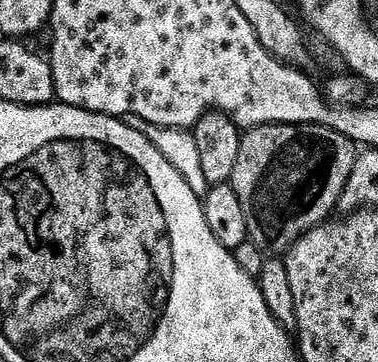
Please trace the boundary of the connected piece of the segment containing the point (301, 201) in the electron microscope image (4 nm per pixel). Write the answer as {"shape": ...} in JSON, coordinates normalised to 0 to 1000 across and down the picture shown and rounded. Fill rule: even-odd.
{"shape":[[[677,345],[656,354],[640,384],[606,508],[627,528],[638,572],[648,572],[656,657],[701,704],[757,702],[812,641],[857,619],[889,586],[902,528],[913,528],[913,506],[934,483],[944,403],[857,345]]]}

